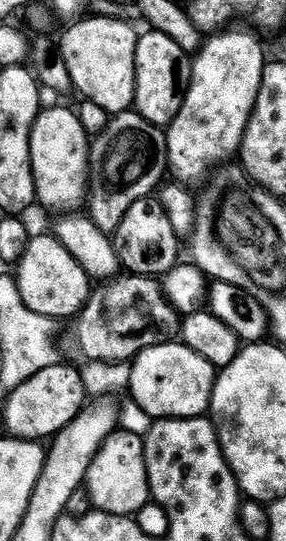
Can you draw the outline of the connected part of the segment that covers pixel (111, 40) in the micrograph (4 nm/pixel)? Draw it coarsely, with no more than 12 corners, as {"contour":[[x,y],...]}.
{"contour":[[88,16],[61,37],[75,90],[107,116],[135,105],[139,34]]}

